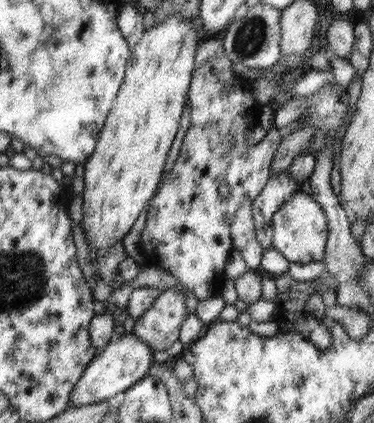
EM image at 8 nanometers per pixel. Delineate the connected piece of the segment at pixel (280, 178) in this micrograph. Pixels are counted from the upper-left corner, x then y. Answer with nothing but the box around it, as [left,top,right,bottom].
[251,171,300,249]

